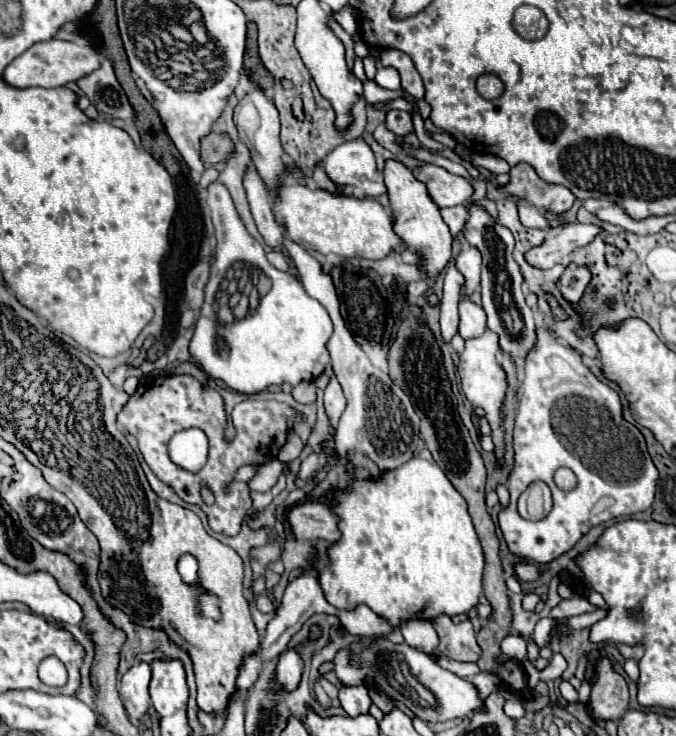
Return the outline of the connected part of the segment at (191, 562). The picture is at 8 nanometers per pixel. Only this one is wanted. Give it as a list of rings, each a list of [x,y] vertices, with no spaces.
[[[191,555],[181,557],[177,567],[179,567],[179,573],[181,573],[185,583],[197,583],[197,561],[195,561],[195,557],[191,557]]]

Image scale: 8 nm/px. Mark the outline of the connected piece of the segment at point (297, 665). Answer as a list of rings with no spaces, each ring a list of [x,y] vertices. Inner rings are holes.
[[[287,651],[279,657],[277,663],[277,681],[281,685],[285,685],[287,689],[295,689],[299,685],[301,679],[301,671],[303,671],[303,663],[301,657],[295,651]]]

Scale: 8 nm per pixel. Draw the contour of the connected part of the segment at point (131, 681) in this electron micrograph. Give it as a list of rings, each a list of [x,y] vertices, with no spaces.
[[[141,661],[141,663],[135,663],[133,667],[129,667],[129,671],[117,683],[119,695],[125,701],[125,711],[131,719],[141,719],[147,711],[149,679],[151,679],[151,667]]]

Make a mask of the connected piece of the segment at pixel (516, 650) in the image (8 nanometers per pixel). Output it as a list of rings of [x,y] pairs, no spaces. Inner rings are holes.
[[[507,635],[501,641],[501,651],[515,661],[525,661],[527,659],[527,643],[521,635]]]

